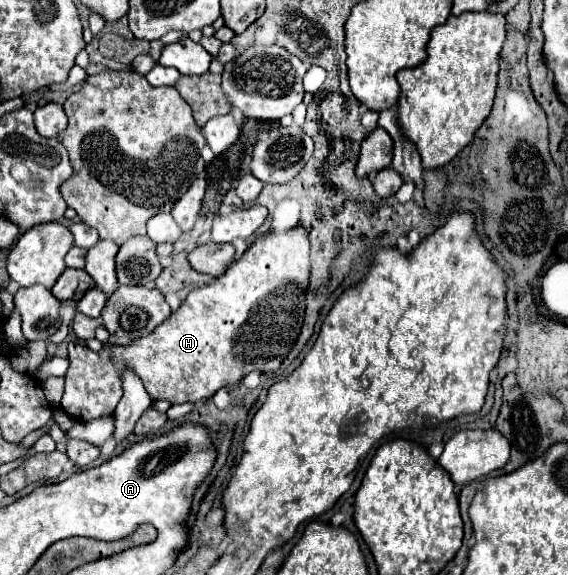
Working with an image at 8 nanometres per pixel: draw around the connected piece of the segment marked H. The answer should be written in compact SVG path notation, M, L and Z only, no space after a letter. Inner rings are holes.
M293 227L285 233L265 233L263 237L257 237L243 257L233 261L211 285L193 289L183 305L171 313L167 323L159 325L151 335L133 339L129 345L107 343L101 351L91 351L77 341L69 343L69 369L65 373L61 409L77 421L111 415L123 395L121 373L125 369L139 375L153 401L165 399L171 405L205 401L221 387L237 385L253 369L263 373L277 371L301 331L309 269L309 237L303 227Z

